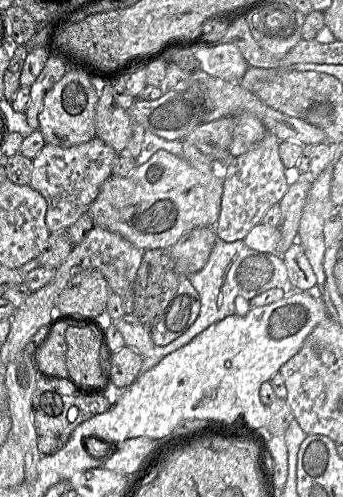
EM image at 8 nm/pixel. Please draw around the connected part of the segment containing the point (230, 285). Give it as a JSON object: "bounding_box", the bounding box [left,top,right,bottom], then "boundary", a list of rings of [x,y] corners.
{"bounding_box":[139,237,288,375],"boundary":[[[217,237],[206,265],[195,274],[187,276],[197,290],[201,306],[195,322],[181,336],[165,346],[157,346],[143,356],[139,375],[157,365],[165,356],[188,344],[210,325],[233,314],[245,315],[250,310],[250,301],[262,293],[285,286],[288,272],[283,258],[278,253],[265,253],[249,248],[244,240],[226,242]]]}

